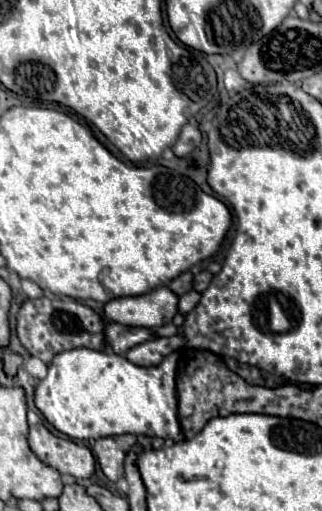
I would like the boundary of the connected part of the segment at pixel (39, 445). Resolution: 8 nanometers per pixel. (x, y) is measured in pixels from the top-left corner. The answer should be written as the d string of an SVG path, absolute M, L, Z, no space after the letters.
M43 424L29 426L29 446L35 456L47 466L69 474L77 480L87 480L95 472L95 458L91 450L73 440L51 434Z

